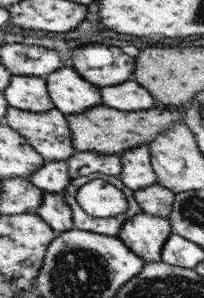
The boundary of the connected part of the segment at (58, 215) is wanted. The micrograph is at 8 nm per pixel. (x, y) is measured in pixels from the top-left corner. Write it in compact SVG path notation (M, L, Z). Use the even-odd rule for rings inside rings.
M44 192L42 205L36 210L53 230L69 231L74 229L72 207L62 194Z

